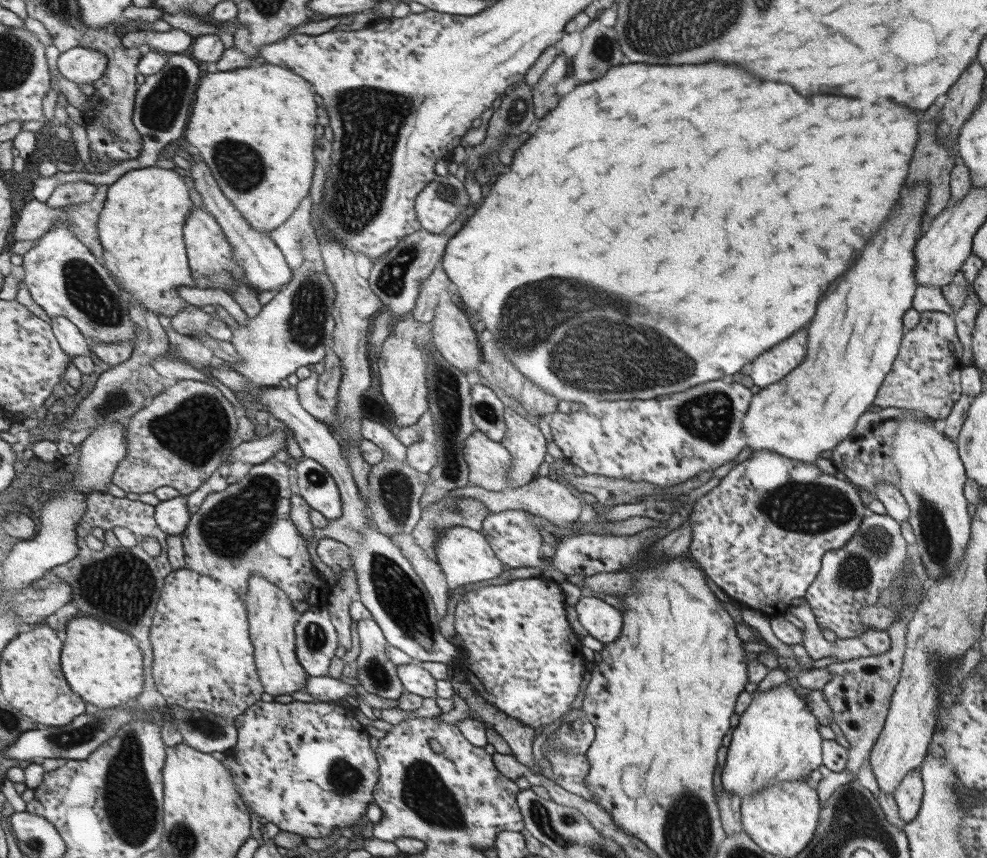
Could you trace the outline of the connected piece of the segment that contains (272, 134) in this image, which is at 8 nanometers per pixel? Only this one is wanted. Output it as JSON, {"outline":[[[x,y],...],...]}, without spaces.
{"outline":[[[272,63],[212,72],[216,74],[210,74],[202,80],[198,104],[194,116],[191,115],[186,140],[196,147],[199,155],[204,154],[225,196],[236,204],[236,208],[249,218],[258,230],[270,233],[271,230],[286,224],[296,214],[302,200],[310,196],[313,189],[318,164],[316,126],[320,124],[317,90],[301,74],[288,74],[293,71]]]}

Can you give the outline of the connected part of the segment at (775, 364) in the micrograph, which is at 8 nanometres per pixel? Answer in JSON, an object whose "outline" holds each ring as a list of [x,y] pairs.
{"outline":[[[802,330],[794,334],[794,338],[782,342],[782,346],[776,346],[774,350],[752,361],[752,370],[748,376],[752,377],[756,388],[766,388],[792,373],[808,356],[809,347],[806,338],[808,330]]]}

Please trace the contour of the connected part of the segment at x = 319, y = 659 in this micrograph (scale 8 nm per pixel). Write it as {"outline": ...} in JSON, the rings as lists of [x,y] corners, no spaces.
{"outline":[[[313,607],[302,614],[297,627],[297,654],[311,677],[329,676],[341,646],[336,621],[330,610]]]}

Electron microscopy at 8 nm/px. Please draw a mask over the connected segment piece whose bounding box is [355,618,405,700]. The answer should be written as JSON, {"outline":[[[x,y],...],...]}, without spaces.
{"outline":[[[375,620],[357,622],[360,638],[360,656],[356,661],[360,688],[382,698],[398,700],[405,689],[398,678],[397,665],[386,658],[387,641]]]}

